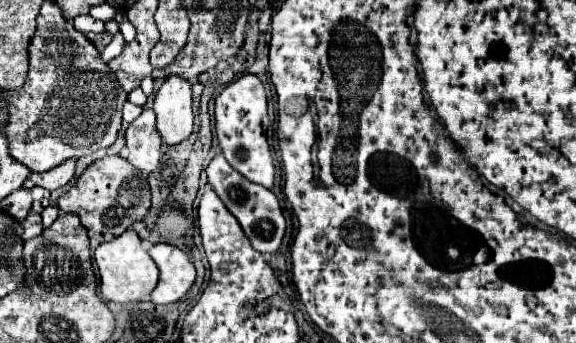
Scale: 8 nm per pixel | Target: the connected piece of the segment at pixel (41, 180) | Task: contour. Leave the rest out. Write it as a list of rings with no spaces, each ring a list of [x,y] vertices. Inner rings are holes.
[[[67,159],[67,163],[61,163],[59,167],[45,171],[45,173],[31,173],[29,179],[33,181],[33,185],[39,185],[43,189],[55,191],[63,185],[67,185],[75,175],[75,159]]]

